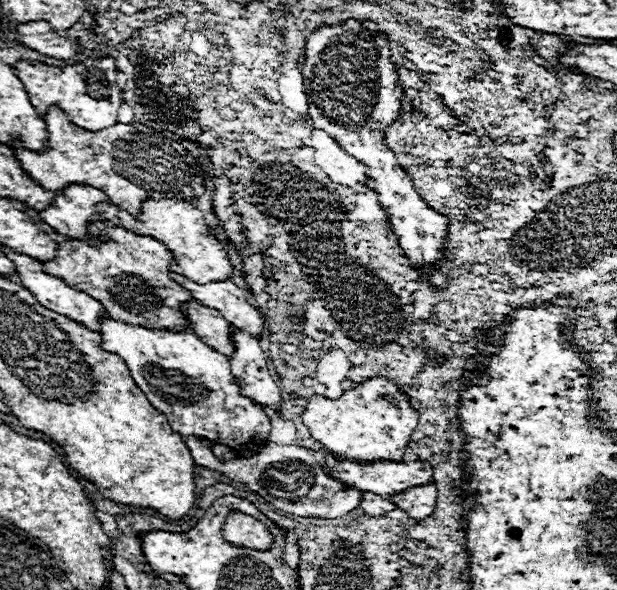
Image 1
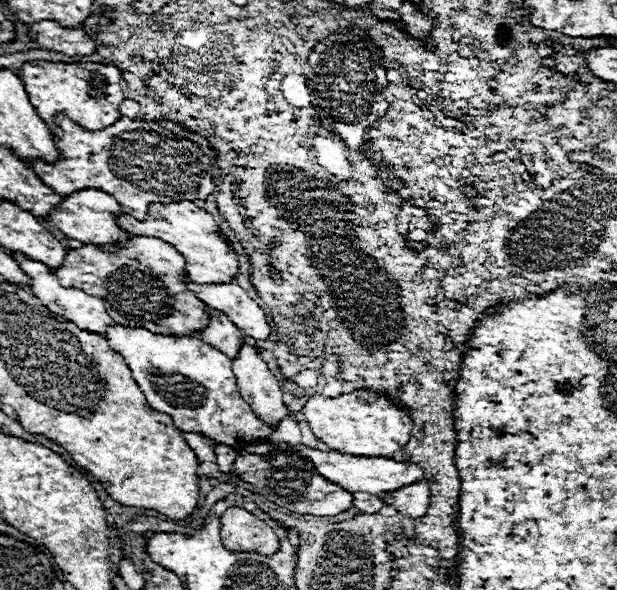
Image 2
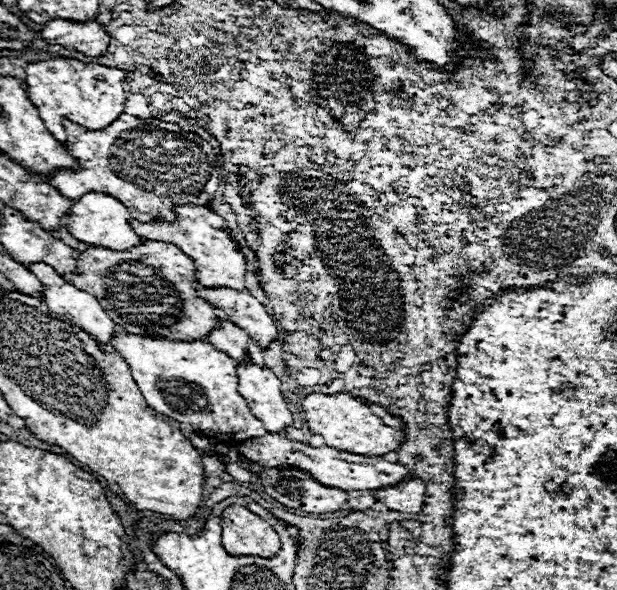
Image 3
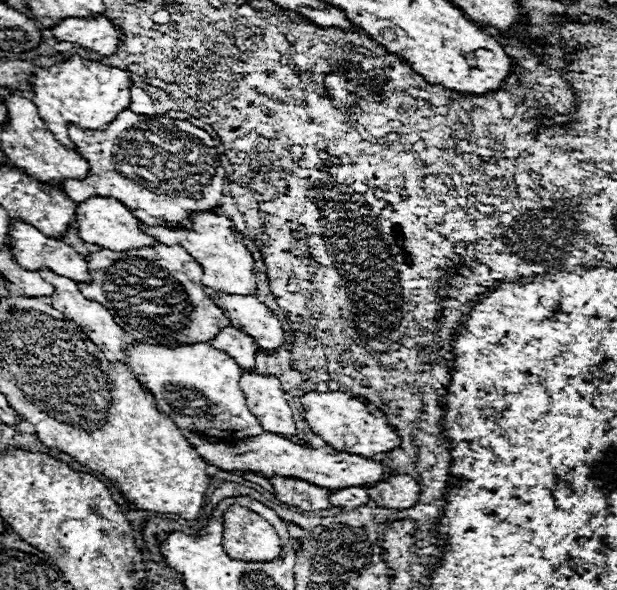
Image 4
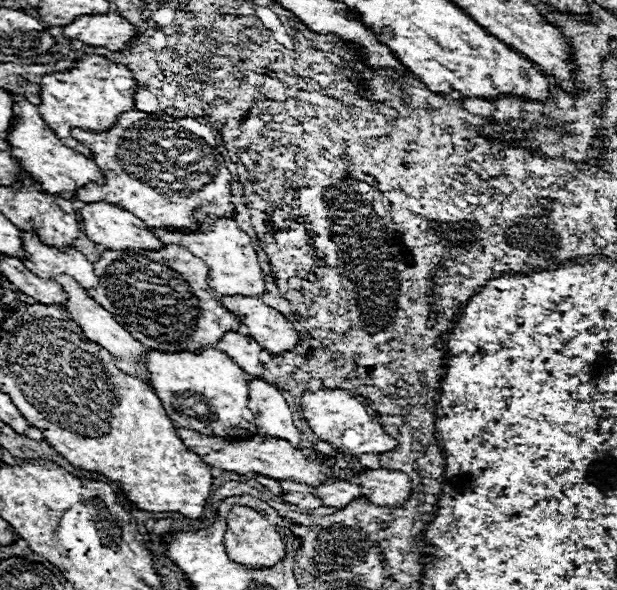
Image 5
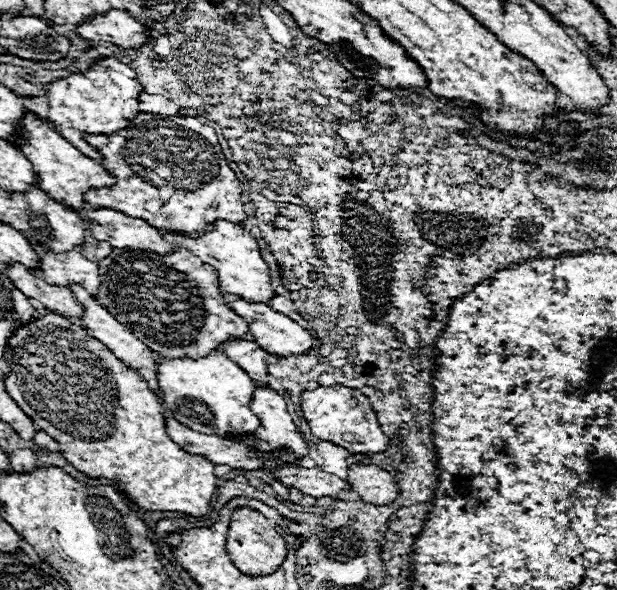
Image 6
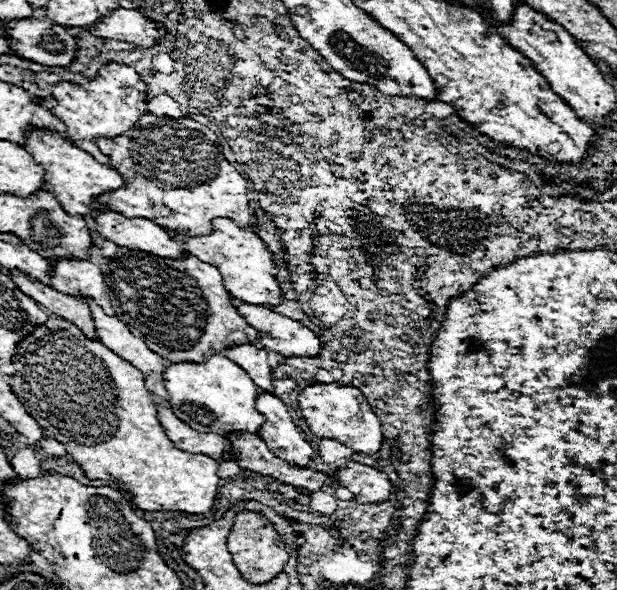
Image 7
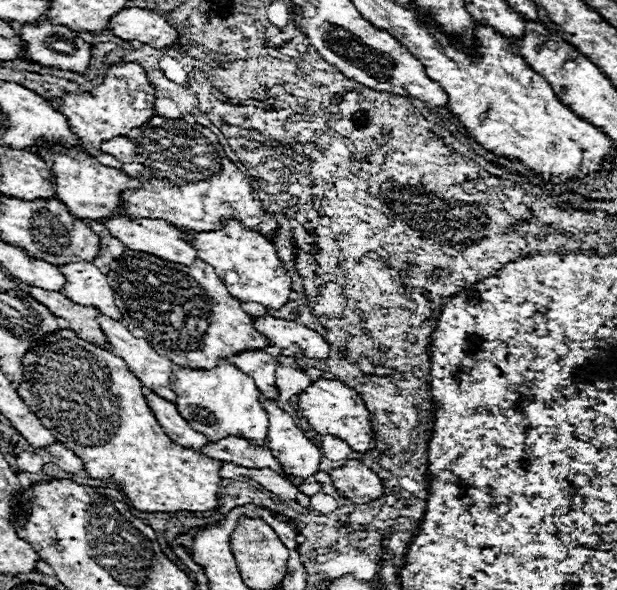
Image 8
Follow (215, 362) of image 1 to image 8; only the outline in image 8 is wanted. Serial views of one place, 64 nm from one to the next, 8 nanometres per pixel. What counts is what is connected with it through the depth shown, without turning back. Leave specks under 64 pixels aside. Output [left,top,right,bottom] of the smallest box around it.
[172,360,268,446]

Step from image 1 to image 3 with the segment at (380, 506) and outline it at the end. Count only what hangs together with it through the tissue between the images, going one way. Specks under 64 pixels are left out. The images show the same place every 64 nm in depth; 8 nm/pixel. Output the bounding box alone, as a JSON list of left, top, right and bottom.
[348,492,376,510]

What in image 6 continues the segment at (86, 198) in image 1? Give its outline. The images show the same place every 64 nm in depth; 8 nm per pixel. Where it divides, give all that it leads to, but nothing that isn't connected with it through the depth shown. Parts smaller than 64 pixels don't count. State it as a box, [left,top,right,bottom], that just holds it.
[88,208,172,252]

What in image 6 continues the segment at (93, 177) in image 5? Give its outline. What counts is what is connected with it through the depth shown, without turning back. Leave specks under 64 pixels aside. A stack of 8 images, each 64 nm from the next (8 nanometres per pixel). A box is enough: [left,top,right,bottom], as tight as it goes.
[14,112,116,212]

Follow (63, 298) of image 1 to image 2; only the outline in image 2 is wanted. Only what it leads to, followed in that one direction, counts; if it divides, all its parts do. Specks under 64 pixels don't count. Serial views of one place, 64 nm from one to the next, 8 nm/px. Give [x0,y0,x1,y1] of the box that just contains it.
[14,254,112,336]

